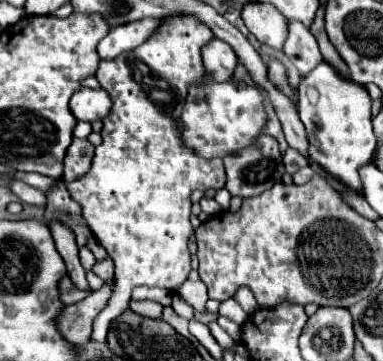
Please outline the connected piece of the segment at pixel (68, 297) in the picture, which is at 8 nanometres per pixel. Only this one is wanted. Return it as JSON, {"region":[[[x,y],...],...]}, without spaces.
{"region":[[[64,276],[64,278],[60,280],[60,298],[62,298],[64,304],[76,304],[76,302],[80,302],[80,300],[86,298],[86,292],[78,290],[78,288],[72,284],[72,280],[70,280],[68,276]]]}

